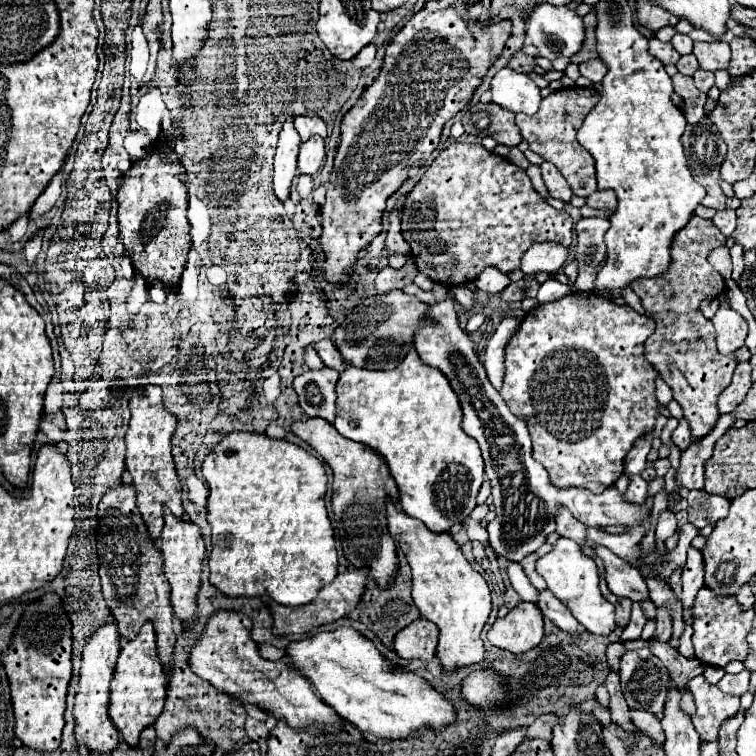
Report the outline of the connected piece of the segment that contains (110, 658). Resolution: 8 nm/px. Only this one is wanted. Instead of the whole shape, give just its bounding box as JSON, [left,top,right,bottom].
[74,616,120,752]

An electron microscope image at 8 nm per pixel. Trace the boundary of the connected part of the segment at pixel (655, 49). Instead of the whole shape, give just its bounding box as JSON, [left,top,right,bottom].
[650,38,680,64]

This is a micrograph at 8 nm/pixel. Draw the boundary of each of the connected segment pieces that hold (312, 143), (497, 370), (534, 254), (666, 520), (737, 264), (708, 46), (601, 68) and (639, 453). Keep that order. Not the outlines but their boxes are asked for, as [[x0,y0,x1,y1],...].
[[298,136,324,174],[484,316,522,390],[520,242,568,274],[656,510,676,542],[730,244,744,280],[692,42,730,70],[580,58,606,84],[624,434,652,476]]

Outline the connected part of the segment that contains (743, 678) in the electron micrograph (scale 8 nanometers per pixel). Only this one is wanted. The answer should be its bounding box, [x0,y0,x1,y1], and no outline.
[716,668,750,696]

